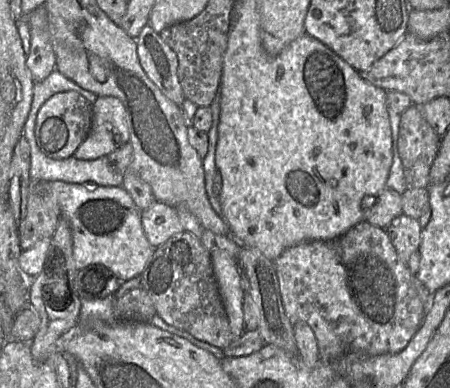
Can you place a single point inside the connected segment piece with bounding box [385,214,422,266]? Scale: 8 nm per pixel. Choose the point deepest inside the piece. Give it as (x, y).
(405, 232)

